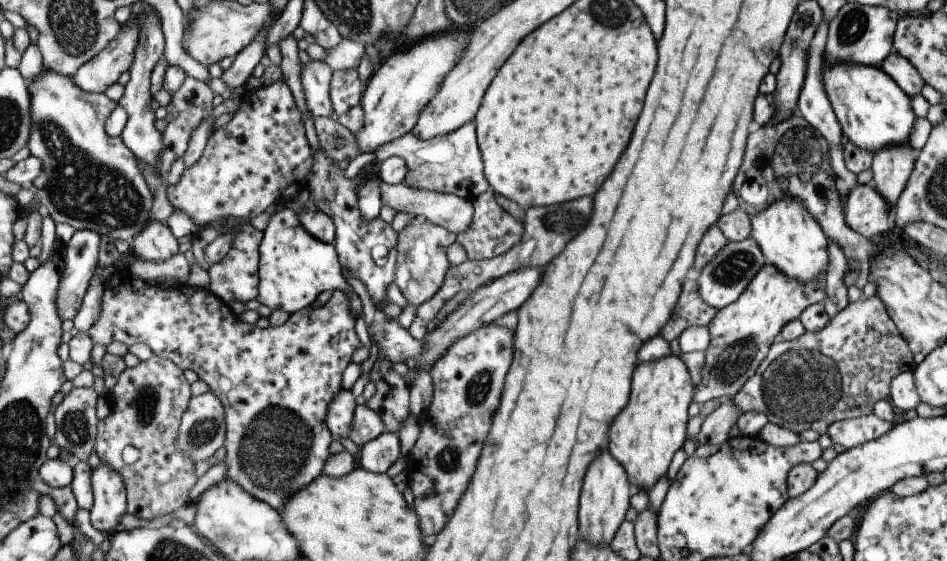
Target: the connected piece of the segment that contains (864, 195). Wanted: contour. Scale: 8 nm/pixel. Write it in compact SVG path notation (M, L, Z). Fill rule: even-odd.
M858 185L850 190L846 203L843 205L845 224L866 239L873 236L884 237L886 232L895 228L893 207L889 206L885 199L870 185Z

